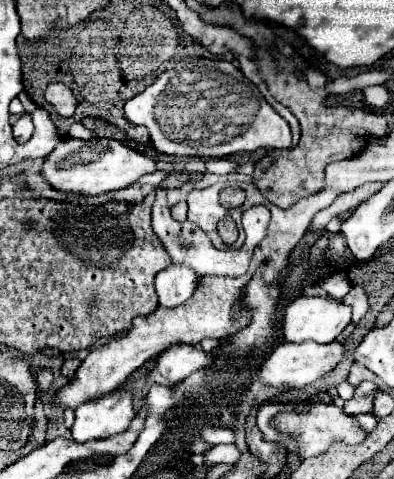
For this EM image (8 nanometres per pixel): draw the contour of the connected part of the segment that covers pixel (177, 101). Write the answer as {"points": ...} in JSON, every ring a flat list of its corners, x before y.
{"points":[[212,58,178,60,172,70,162,72,144,92,126,102,124,116,144,124,154,148,172,156,224,158,258,148,288,148,292,140,288,122,266,102,256,84,232,62]]}

